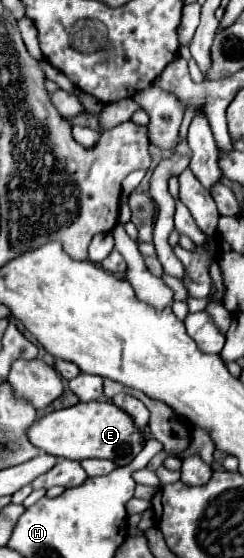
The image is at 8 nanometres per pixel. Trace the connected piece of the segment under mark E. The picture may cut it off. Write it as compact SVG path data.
M87 401L61 411L53 411L43 419L35 421L35 425L31 425L29 437L35 447L39 447L43 453L49 453L49 455L77 453L75 457L69 455L69 459L83 461L89 457L99 457L99 459L105 457L105 459L115 459L119 465L131 463L133 457L145 445L145 437L141 429L135 427L131 415L107 401Z

